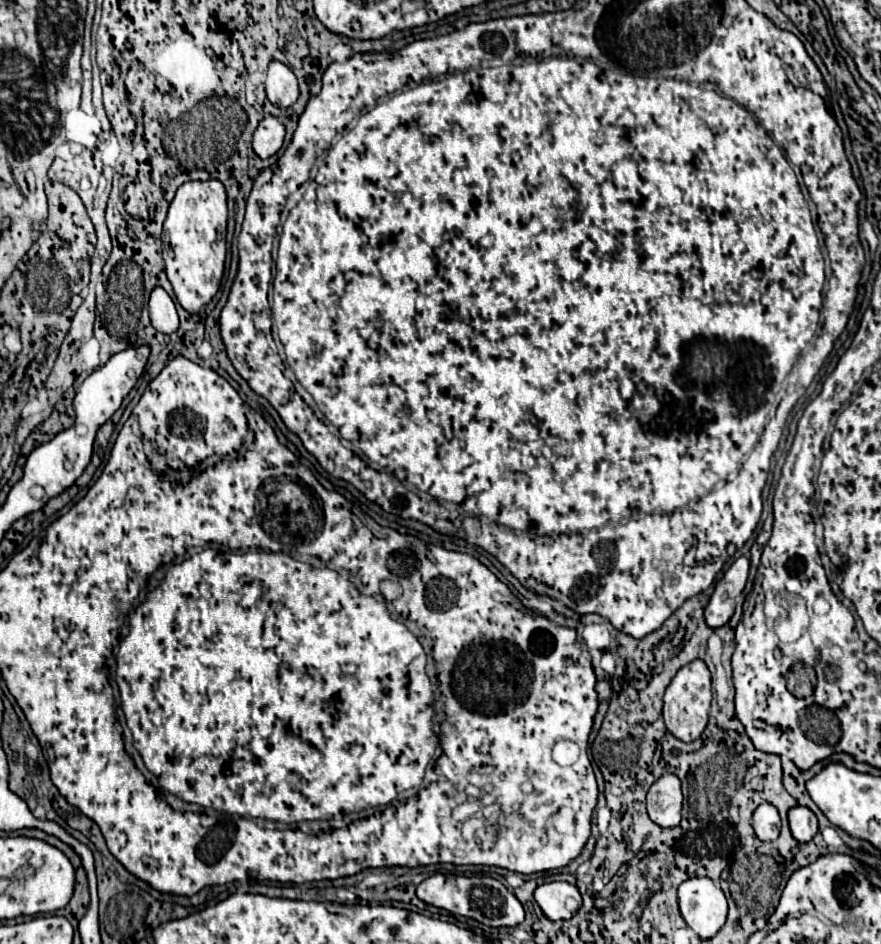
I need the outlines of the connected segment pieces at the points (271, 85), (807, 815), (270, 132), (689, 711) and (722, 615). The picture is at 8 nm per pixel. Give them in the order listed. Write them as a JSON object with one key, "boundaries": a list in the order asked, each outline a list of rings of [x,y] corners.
{"boundaries":[[[[272,61],[268,65],[268,73],[266,73],[266,95],[270,99],[270,103],[274,103],[280,109],[290,107],[300,91],[298,91],[298,81],[296,75],[292,73],[292,69],[280,61]]],[[[796,805],[788,811],[788,821],[790,821],[790,831],[796,841],[808,843],[812,837],[818,833],[818,819],[816,815],[802,805]]],[[[266,115],[252,137],[252,147],[256,151],[256,155],[260,159],[268,159],[270,155],[274,155],[284,143],[284,125],[280,123],[280,119]]],[[[694,659],[692,663],[684,665],[674,679],[670,681],[666,695],[664,695],[664,721],[668,731],[678,737],[680,741],[694,741],[702,735],[704,727],[708,725],[708,709],[712,701],[710,691],[710,671],[702,659]]],[[[740,555],[730,565],[730,569],[724,573],[724,577],[716,583],[716,589],[710,597],[710,603],[706,605],[706,611],[704,611],[706,623],[712,629],[722,627],[732,617],[734,599],[736,599],[736,595],[742,593],[742,589],[746,585],[746,579],[748,579],[748,567],[750,567],[750,559]]]]}

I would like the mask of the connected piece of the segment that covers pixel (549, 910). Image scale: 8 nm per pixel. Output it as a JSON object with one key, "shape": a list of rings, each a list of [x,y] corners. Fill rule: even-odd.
{"shape":[[[552,881],[542,883],[534,891],[536,903],[544,911],[544,915],[552,921],[570,919],[576,915],[576,911],[582,905],[582,897],[578,893],[578,887],[566,881]]]}

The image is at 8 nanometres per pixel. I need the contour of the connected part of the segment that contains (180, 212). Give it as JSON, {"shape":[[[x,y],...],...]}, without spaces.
{"shape":[[[186,181],[178,187],[164,221],[162,257],[174,295],[188,313],[198,313],[220,289],[227,255],[227,222],[227,194],[222,181]]]}

